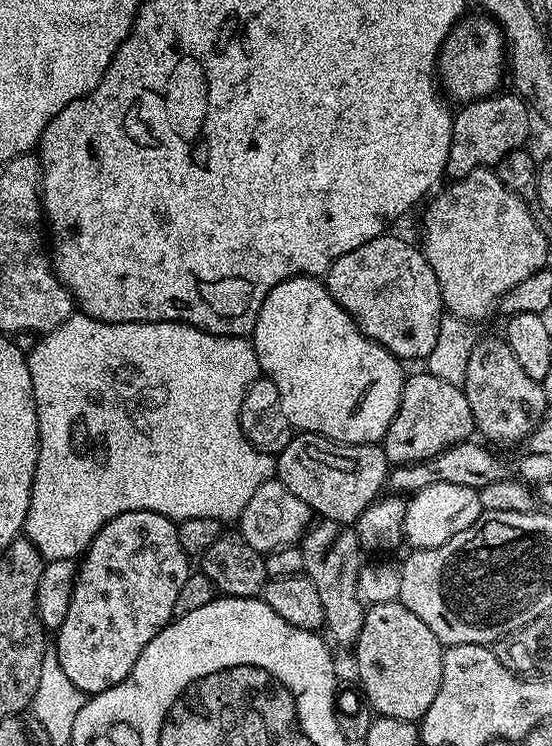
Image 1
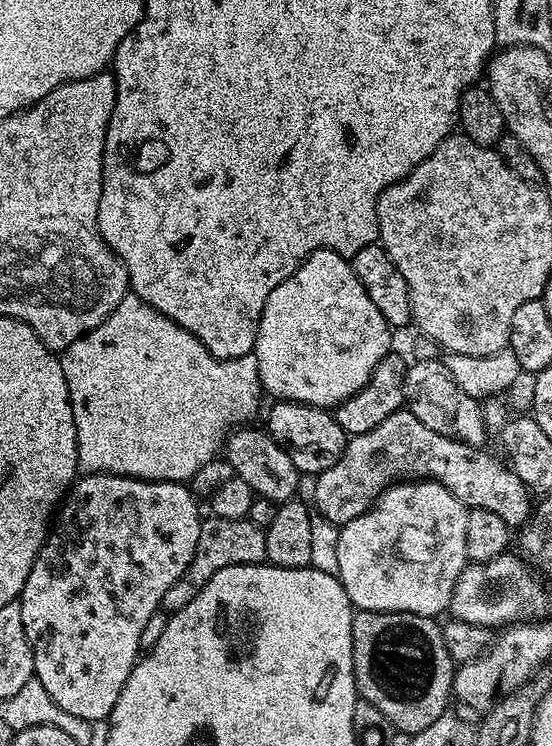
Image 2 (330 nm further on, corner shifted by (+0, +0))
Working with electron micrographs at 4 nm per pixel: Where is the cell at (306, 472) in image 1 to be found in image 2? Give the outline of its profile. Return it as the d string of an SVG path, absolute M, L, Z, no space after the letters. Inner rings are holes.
M276 400L273 405L268 412L266 431L280 443L286 454L290 454L290 462L294 462L298 471L319 476L320 473L330 470L330 466L334 466L338 458L342 458L350 437L342 430L342 426L338 426L331 411L309 404L299 404L293 400Z

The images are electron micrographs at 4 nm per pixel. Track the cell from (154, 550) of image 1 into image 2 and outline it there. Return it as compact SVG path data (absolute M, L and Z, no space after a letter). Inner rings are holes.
M99 472L93 476L81 475L68 489L66 499L59 505L58 515L51 525L48 538L30 570L30 578L26 578L26 586L18 597L22 610L22 626L26 626L26 638L34 654L35 679L40 680L42 686L46 686L46 694L50 694L50 698L54 698L54 702L58 702L62 710L69 714L78 714L78 718L86 718L93 722L107 721L122 694L122 686L126 686L126 678L130 678L130 670L141 655L142 630L146 622L150 622L150 614L161 611L160 603L166 590L170 590L170 586L174 586L174 582L182 578L186 566L190 566L190 558L194 558L202 519L202 513L196 504L199 503L197 497L192 495L191 487L187 483L175 480L139 480Z

